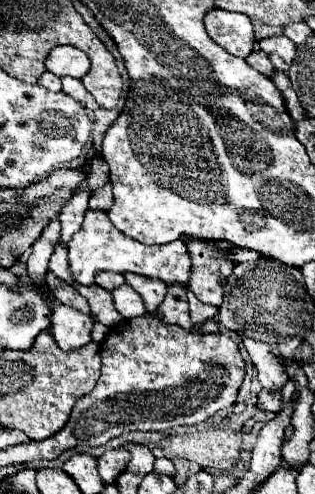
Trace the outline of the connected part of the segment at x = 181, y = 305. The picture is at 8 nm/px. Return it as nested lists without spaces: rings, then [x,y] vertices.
[[[167,285],[167,294],[163,303],[157,309],[163,313],[163,321],[167,323],[179,323],[179,327],[187,331],[197,331],[197,333],[217,333],[219,327],[213,319],[207,319],[205,325],[195,325],[189,317],[189,305],[187,305],[187,287],[185,285]]]

